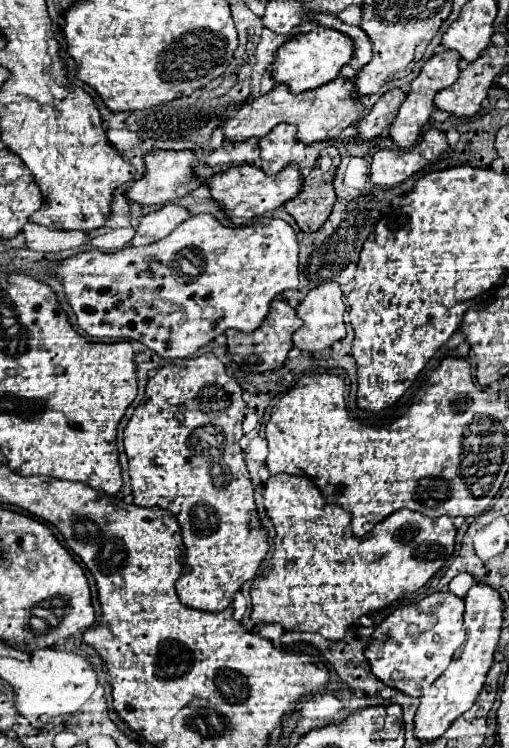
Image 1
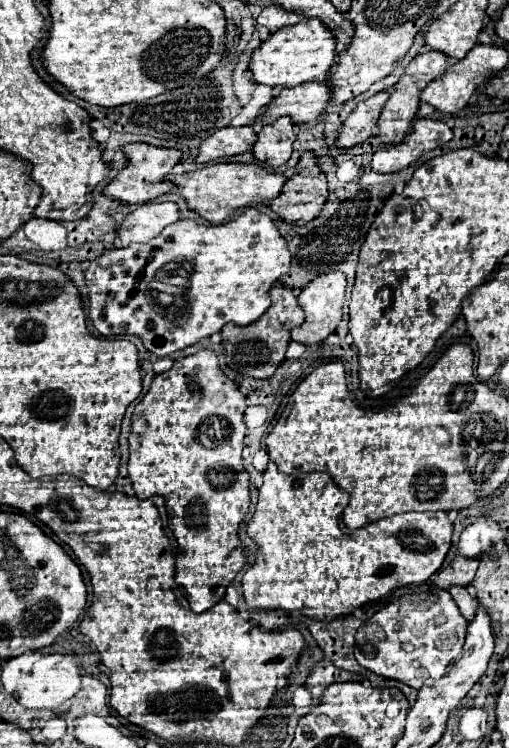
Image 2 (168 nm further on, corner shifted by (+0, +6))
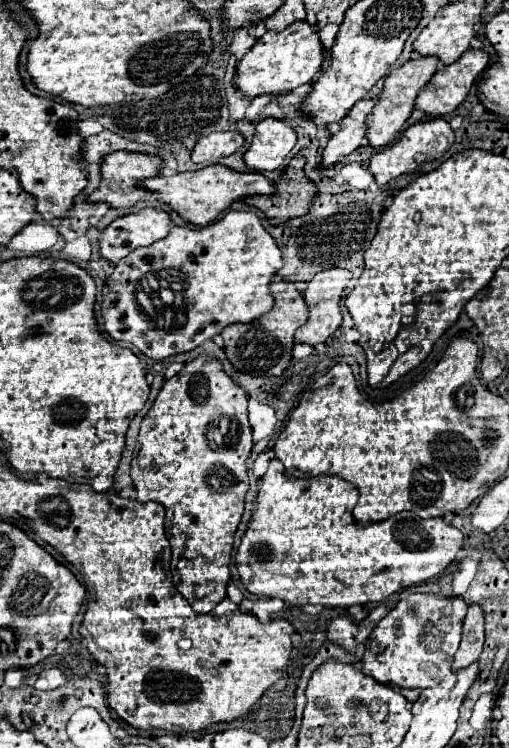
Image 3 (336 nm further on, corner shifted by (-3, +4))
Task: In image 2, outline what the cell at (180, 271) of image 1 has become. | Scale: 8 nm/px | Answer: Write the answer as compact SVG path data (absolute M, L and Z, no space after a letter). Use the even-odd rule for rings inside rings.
M257 208L245 210L235 220L229 220L223 224L211 224L211 226L197 224L195 220L179 220L175 224L169 224L161 232L161 236L149 240L147 244L131 244L127 248L109 248L109 250L103 250L95 260L89 262L89 266L85 268L85 284L89 288L89 318L99 334L103 334L103 336L125 336L125 334L139 336L149 352L163 358L163 356L169 356L177 350L183 350L183 348L199 342L201 338L207 338L211 334L219 332L223 328L223 324L227 324L227 322L233 322L237 326L247 326L247 324L255 322L271 304L271 298L269 298L271 286L277 282L277 278L285 276L289 272L289 268L291 268L291 252L287 248L285 238L279 234L275 222L267 214L259 212Z

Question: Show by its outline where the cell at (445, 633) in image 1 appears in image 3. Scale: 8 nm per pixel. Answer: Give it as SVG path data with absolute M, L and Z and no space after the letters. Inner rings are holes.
M410 594L398 602L398 606L374 626L370 638L366 640L362 656L362 672L372 676L380 684L396 684L400 688L434 688L450 672L456 646L460 646L462 622L468 606L462 598L440 598L434 594Z

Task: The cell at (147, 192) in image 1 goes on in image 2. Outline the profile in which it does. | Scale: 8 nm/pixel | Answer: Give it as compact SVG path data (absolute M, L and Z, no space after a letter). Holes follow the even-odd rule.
M135 142L135 144L129 144L127 148L123 148L123 152L129 158L127 168L117 178L113 178L109 182L109 186L103 190L113 200L121 200L127 204L141 204L141 202L151 202L151 200L155 200L155 198L159 198L159 196L163 196L175 188L175 184L167 182L165 176L171 172L171 168L175 164L181 162L181 158L183 158L181 150L151 146L145 142Z

